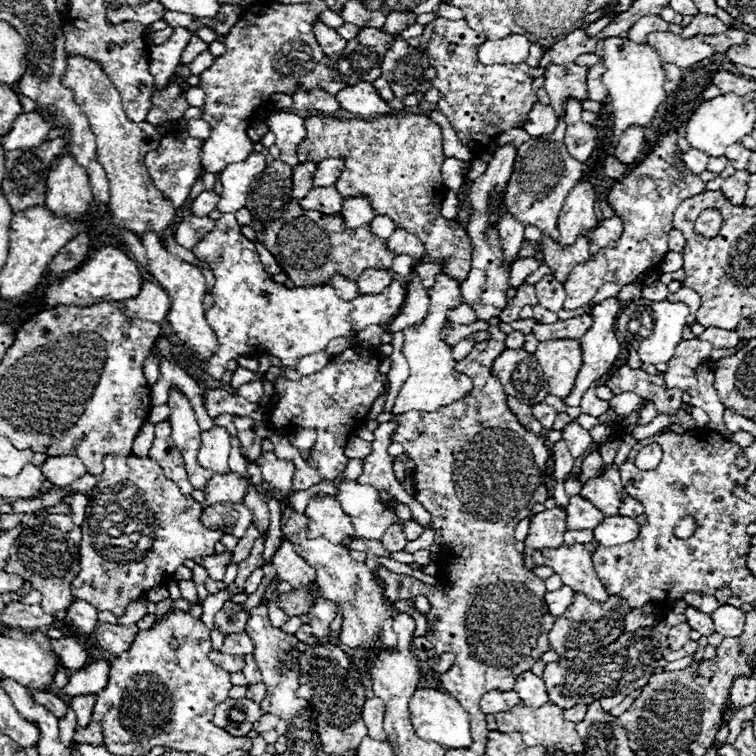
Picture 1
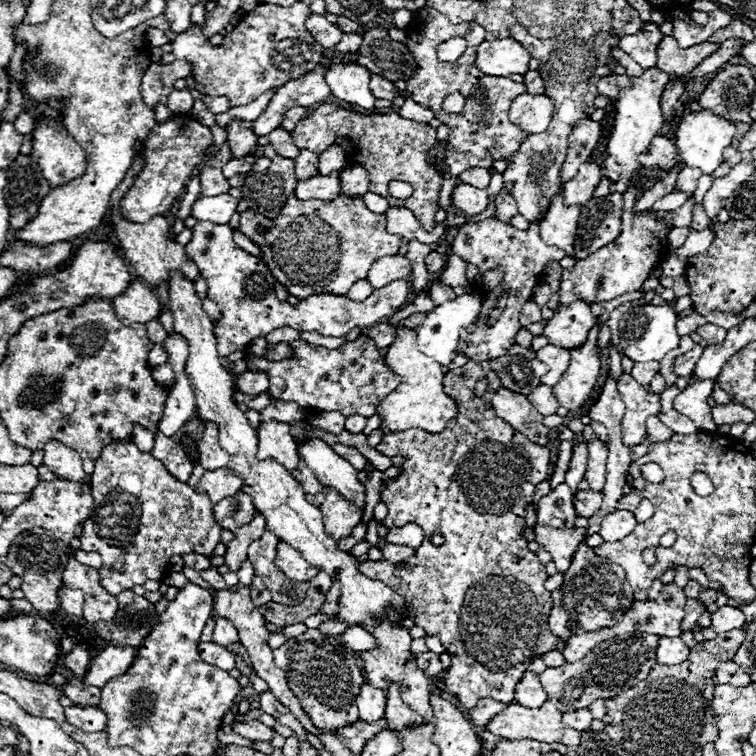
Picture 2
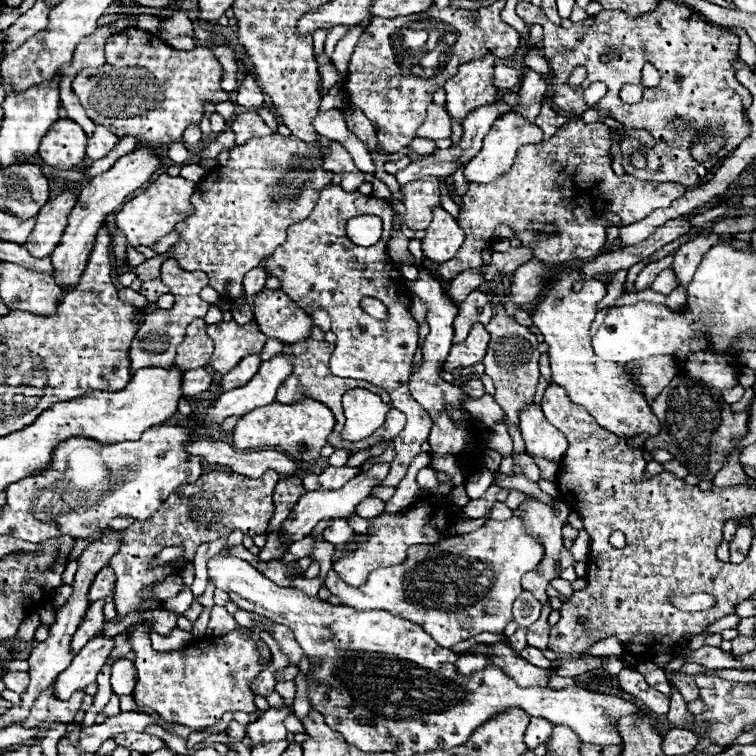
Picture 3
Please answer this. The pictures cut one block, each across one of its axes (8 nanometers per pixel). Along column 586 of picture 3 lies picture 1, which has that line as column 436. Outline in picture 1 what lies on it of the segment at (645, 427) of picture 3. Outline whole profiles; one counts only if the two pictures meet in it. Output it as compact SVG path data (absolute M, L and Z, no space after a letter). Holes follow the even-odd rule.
M438 274L436 284L428 288L428 312L424 320L418 326L410 326L410 330L404 330L404 346L402 354L410 364L410 376L402 384L392 414L404 414L410 410L422 410L422 412L434 412L442 406L448 406L460 398L464 398L472 390L472 382L466 374L458 374L456 362L452 360L452 348L440 340L440 328L446 322L446 310L454 308L462 302L460 284L444 274Z

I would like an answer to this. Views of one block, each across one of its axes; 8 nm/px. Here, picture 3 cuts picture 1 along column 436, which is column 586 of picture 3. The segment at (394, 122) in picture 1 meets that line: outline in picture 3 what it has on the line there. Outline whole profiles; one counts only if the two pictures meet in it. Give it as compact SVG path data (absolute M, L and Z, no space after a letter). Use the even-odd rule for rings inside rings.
M574 120L568 122L566 126L560 126L556 134L570 134L570 140L548 140L548 142L540 142L540 144L524 144L518 150L518 156L514 160L512 170L498 178L496 182L490 184L470 184L466 196L462 196L462 210L458 216L458 224L460 228L466 232L466 240L460 246L460 250L456 252L456 256L444 264L436 264L428 258L422 258L422 264L432 270L432 274L440 276L442 280L452 280L456 278L456 274L460 274L462 270L468 268L478 268L482 266L482 256L480 250L486 244L494 242L494 228L496 224L504 222L510 228L514 228L516 234L522 236L522 244L532 248L532 254L546 262L546 264L560 264L560 262L570 262L570 260L590 260L594 256L598 256L600 248L606 242L606 226L610 224L604 218L604 208L616 212L622 222L620 226L628 226L632 222L638 222L642 218L646 218L652 210L658 208L668 208L676 198L680 198L686 190L682 184L656 184L650 182L646 184L644 180L638 180L634 176L616 176L610 168L610 158L608 158L608 148L612 144L612 134L610 134L610 126L602 124L602 122L594 122L594 124L584 124L582 120ZM538 224L554 224L558 228L558 234L550 236L550 238L540 238L536 240L536 226Z

